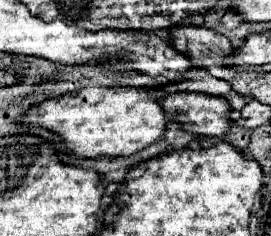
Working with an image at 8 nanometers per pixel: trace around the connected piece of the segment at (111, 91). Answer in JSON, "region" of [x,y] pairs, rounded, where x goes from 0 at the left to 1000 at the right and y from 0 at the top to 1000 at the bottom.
{"region":[[[295,373],[273,398],[236,398],[214,415],[177,415],[89,483],[74,508],[89,534],[155,534],[199,568],[214,568],[244,619],[251,653],[295,669],[362,669],[362,661],[480,661],[576,593],[598,585],[613,551],[613,500],[590,466],[576,415],[546,407],[546,373]]]}

